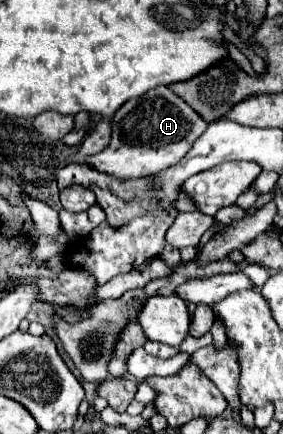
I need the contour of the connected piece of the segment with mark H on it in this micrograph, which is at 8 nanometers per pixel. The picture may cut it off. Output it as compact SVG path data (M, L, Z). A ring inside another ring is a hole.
M156 87L138 99L124 103L112 117L112 139L102 153L84 159L92 169L116 179L136 179L156 175L158 171L178 163L190 151L194 139L206 131L208 123L186 105L168 87Z

